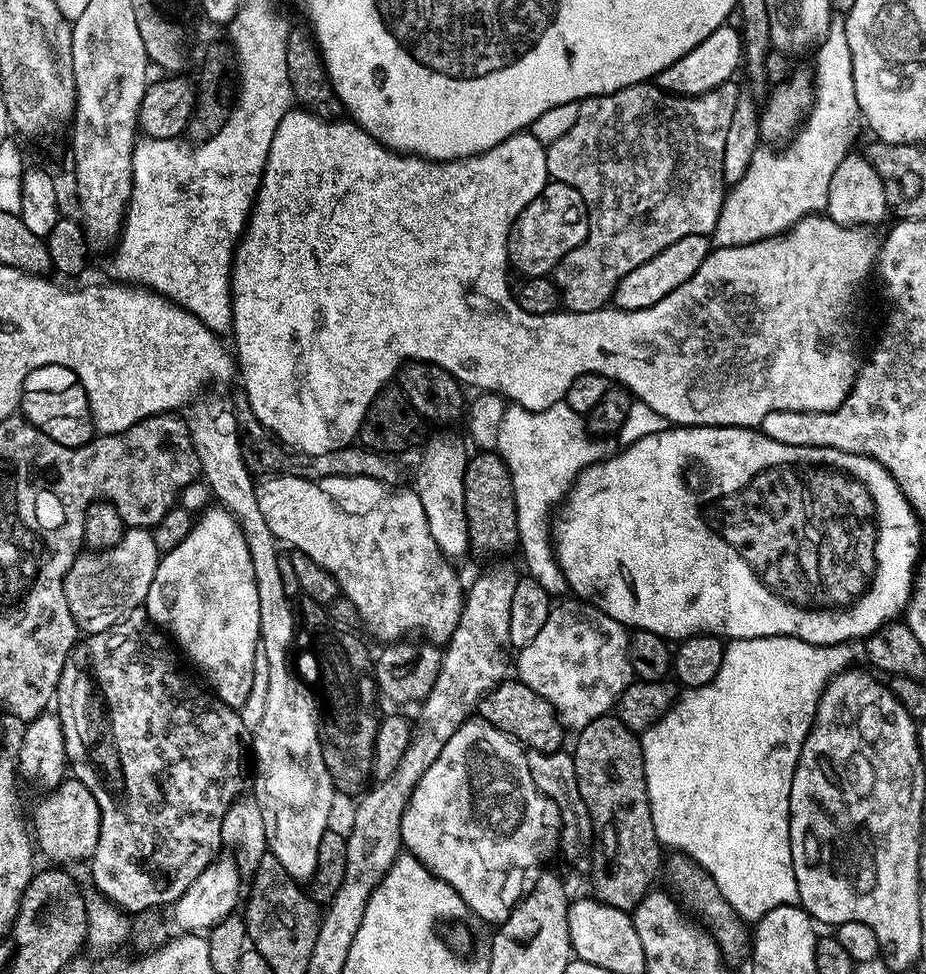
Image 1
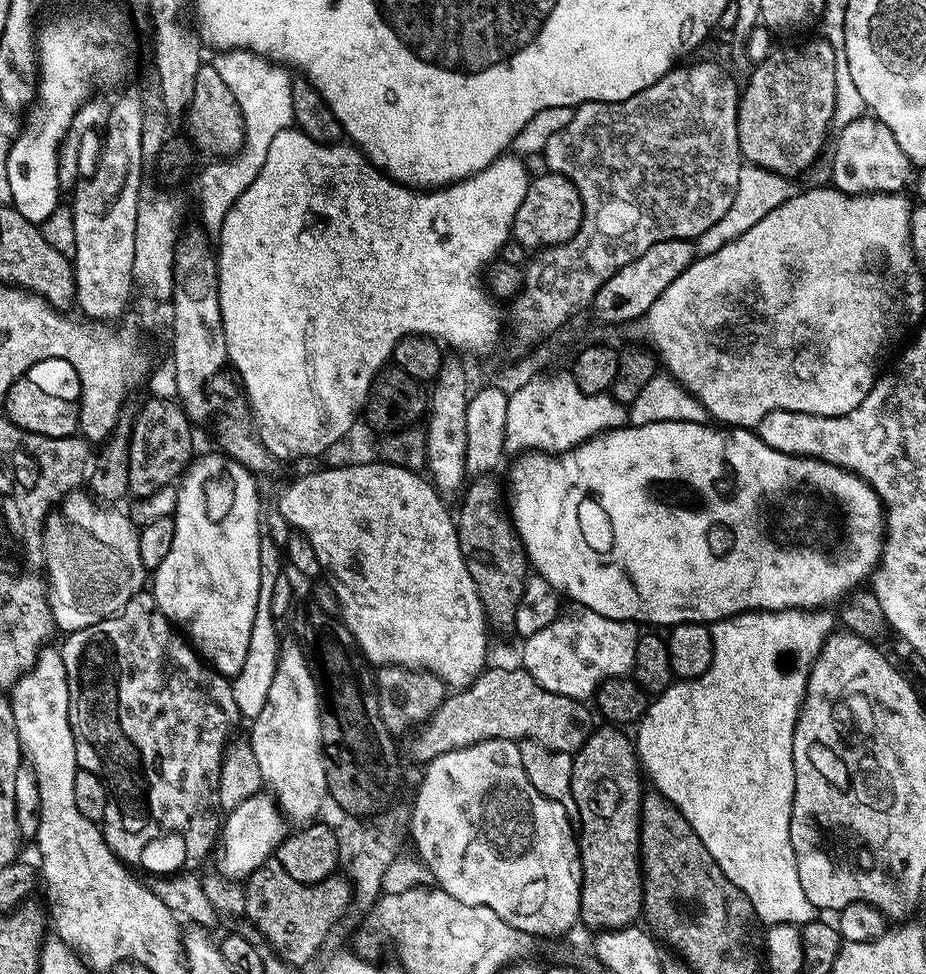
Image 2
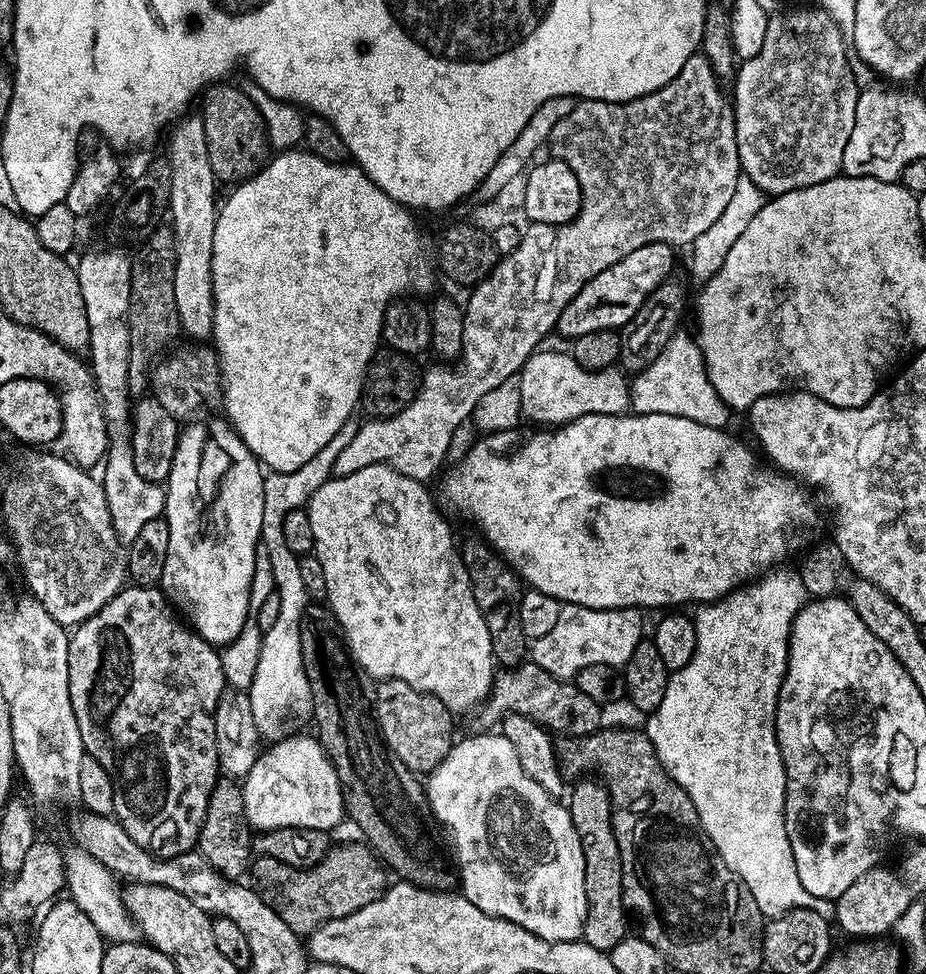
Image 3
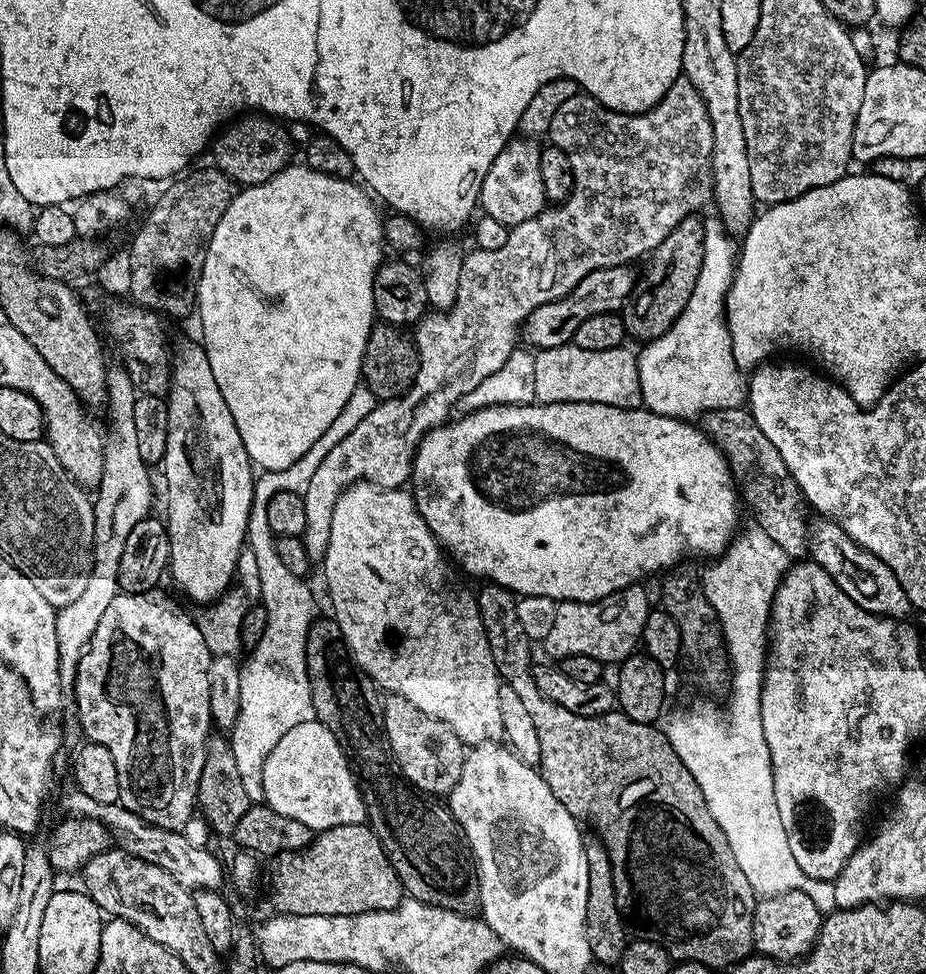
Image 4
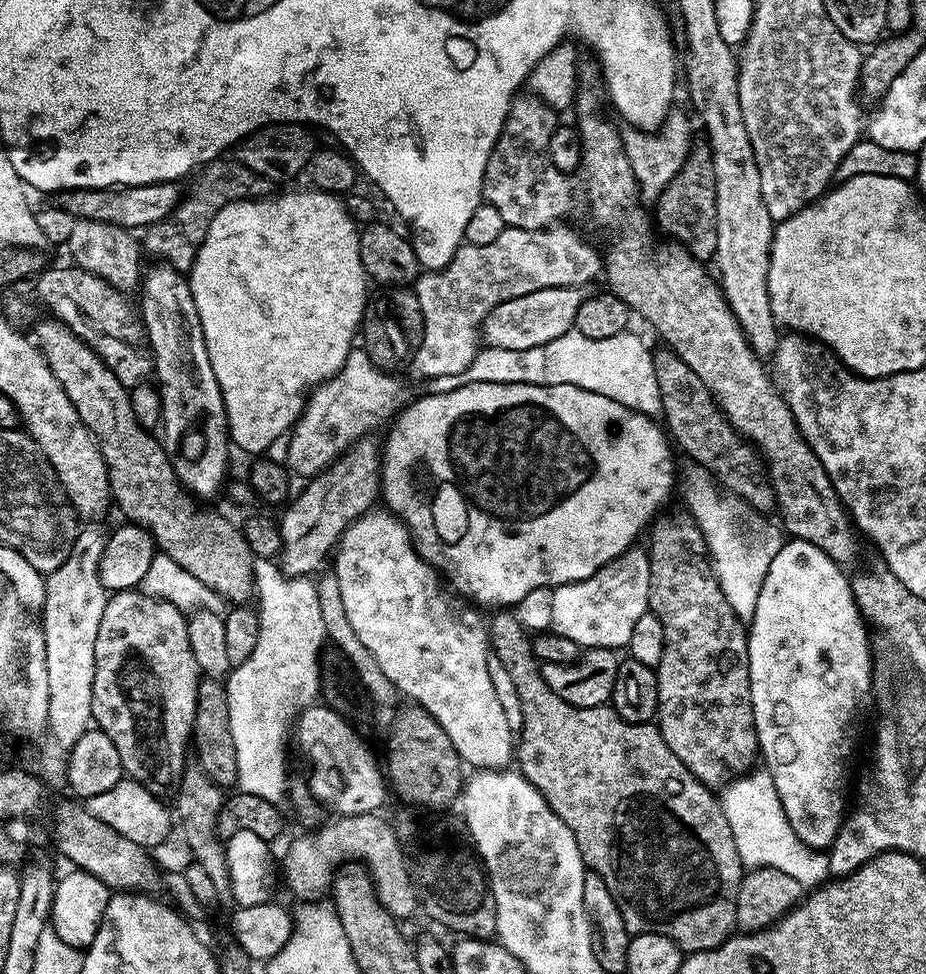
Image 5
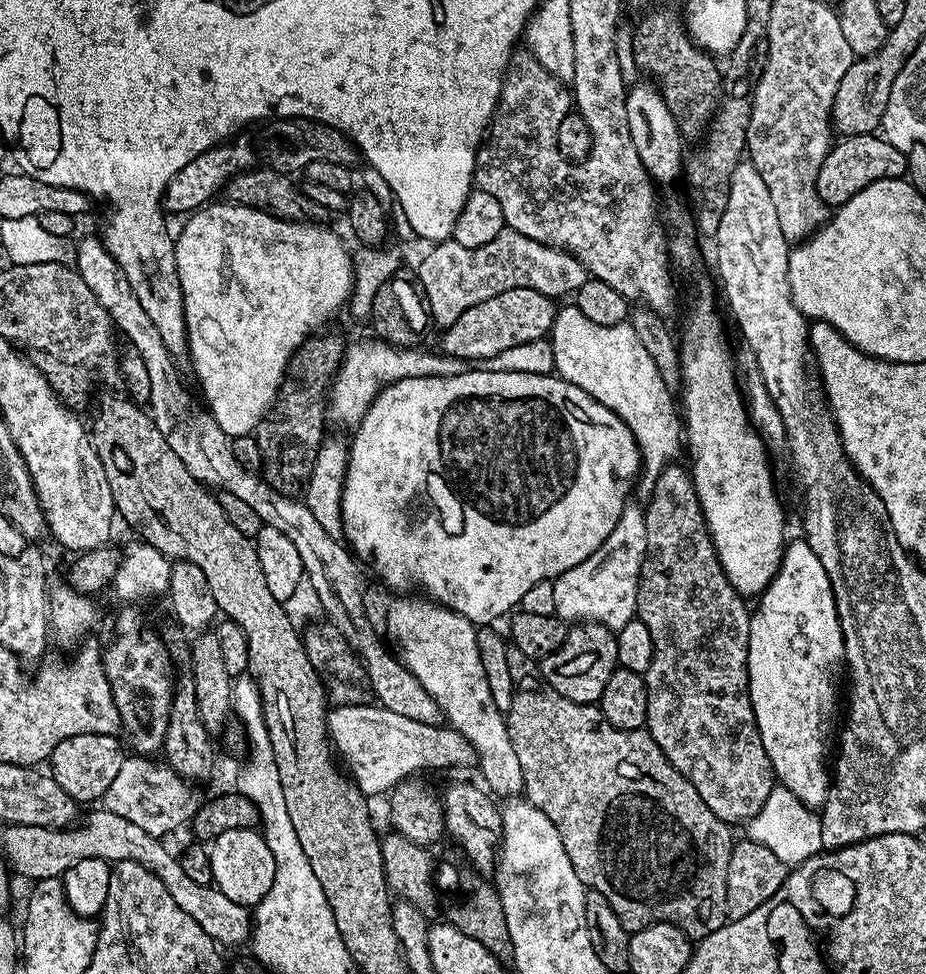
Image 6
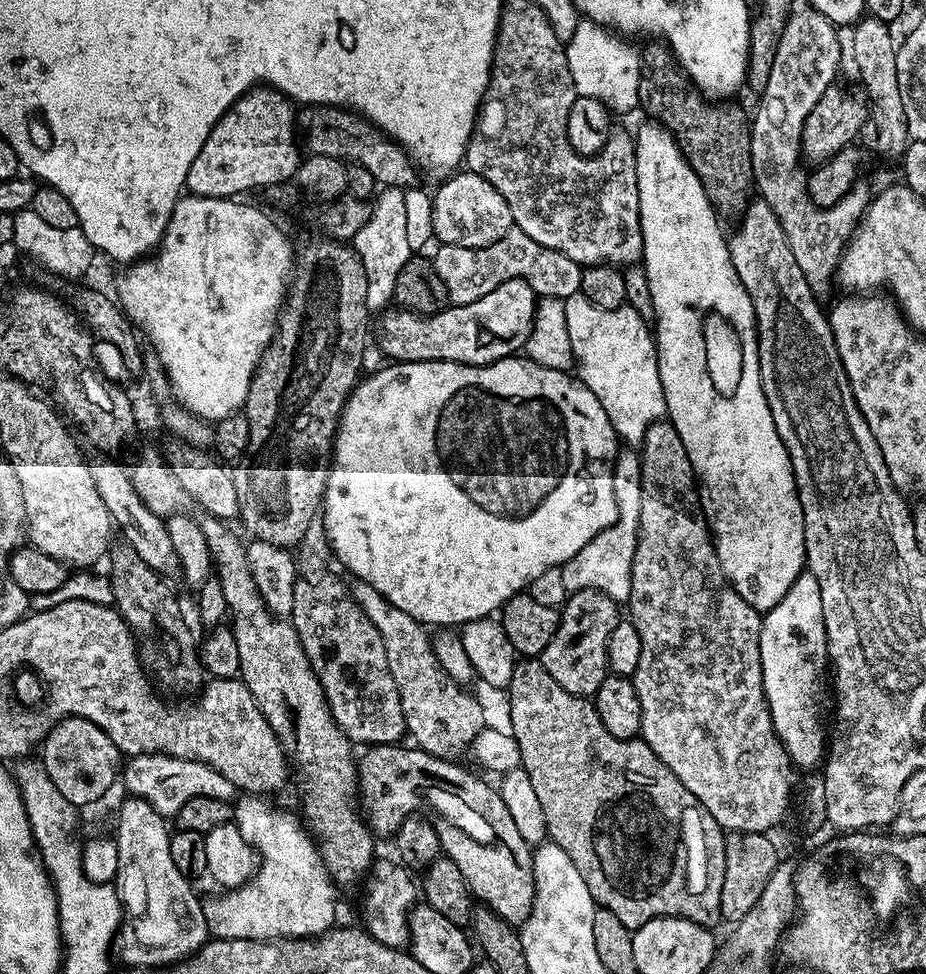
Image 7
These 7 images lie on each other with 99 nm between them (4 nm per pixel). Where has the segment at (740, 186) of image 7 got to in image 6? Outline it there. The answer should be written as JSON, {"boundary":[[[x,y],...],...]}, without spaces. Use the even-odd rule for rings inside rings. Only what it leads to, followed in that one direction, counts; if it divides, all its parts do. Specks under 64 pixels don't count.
{"boundary":[[[656,10],[646,15],[638,24],[635,23],[631,44],[635,69],[654,76],[652,78],[667,109],[674,115],[681,135],[687,139],[690,137],[690,140],[699,137],[706,123],[715,115],[723,92],[723,73],[713,61],[715,59],[693,42],[677,11]]]}

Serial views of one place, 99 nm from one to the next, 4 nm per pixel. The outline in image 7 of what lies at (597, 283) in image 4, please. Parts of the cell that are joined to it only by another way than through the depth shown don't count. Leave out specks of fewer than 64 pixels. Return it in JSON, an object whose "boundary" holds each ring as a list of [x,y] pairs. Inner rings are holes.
{"boundary":[[[514,278],[474,302],[449,306],[432,316],[392,306],[380,316],[380,348],[389,361],[402,364],[435,360],[492,364],[517,355],[525,347],[534,326],[537,301],[536,291],[522,278]]]}

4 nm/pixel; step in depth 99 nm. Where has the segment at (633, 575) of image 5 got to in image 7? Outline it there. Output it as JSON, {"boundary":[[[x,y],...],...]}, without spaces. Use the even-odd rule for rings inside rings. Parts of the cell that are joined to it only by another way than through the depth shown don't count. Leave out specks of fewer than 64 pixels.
{"boundary":[[[620,450],[616,453],[616,465],[612,467],[614,478],[614,502],[616,520],[608,528],[603,528],[574,558],[570,558],[560,568],[562,582],[569,594],[593,588],[617,602],[627,601],[630,594],[630,578],[634,566],[634,550],[638,542],[639,515],[642,507],[641,453],[636,450]]]}

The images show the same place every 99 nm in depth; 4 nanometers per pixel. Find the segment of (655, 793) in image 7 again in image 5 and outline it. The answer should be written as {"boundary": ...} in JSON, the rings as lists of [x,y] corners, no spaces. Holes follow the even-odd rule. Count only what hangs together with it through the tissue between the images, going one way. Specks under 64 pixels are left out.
{"boundary":[[[496,610],[491,613],[491,616],[486,624],[491,655],[496,656],[498,662],[502,662],[502,666],[506,666],[510,679],[514,682],[514,690],[518,690],[518,699],[522,701],[522,730],[518,733],[518,764],[520,760],[518,771],[535,786],[538,794],[542,794],[542,798],[546,798],[550,810],[554,810],[554,814],[558,814],[558,818],[562,818],[562,822],[570,826],[570,834],[574,834],[574,842],[578,842],[578,850],[584,859],[585,869],[597,872],[602,882],[606,882],[614,902],[618,902],[618,911],[622,913],[622,922],[626,922],[629,937],[657,932],[673,940],[685,954],[714,950],[722,942],[726,942],[738,928],[736,899],[740,879],[744,877],[746,868],[740,862],[738,846],[734,846],[734,834],[730,830],[730,822],[726,822],[726,814],[713,789],[703,784],[694,774],[690,774],[690,770],[680,761],[678,754],[674,754],[674,750],[666,746],[666,738],[662,738],[660,729],[655,723],[626,722],[608,704],[593,708],[579,708],[570,706],[570,702],[562,702],[562,698],[558,698],[558,694],[554,694],[554,690],[550,690],[550,686],[546,686],[546,682],[541,678],[536,655],[532,652],[533,637],[522,626],[522,622],[518,622],[515,611]]]}

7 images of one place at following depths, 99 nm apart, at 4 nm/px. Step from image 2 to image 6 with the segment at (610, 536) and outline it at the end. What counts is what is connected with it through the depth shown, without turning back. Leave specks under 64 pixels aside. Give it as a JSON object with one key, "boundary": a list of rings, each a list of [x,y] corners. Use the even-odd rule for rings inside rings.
{"boundary":[[[467,370],[452,377],[404,378],[402,381],[396,381],[381,390],[377,397],[374,398],[369,409],[366,410],[365,417],[354,428],[354,434],[356,434],[356,437],[350,440],[348,473],[345,475],[344,493],[341,496],[343,539],[346,541],[348,548],[354,553],[357,561],[363,562],[364,564],[365,562],[373,564],[376,567],[377,574],[390,587],[404,588],[407,584],[417,584],[424,591],[421,593],[427,599],[434,600],[444,608],[449,608],[458,614],[462,614],[462,618],[466,618],[471,624],[477,626],[491,625],[493,622],[496,622],[492,620],[498,619],[499,616],[506,615],[505,617],[507,617],[519,605],[520,599],[534,586],[538,586],[538,582],[542,582],[543,580],[553,581],[556,577],[566,574],[566,570],[570,570],[574,566],[586,562],[586,558],[590,558],[590,554],[594,554],[594,550],[598,550],[598,546],[602,546],[602,542],[606,542],[610,530],[614,530],[614,526],[618,526],[618,518],[622,514],[624,505],[629,503],[630,497],[633,495],[634,481],[640,476],[640,466],[642,463],[640,459],[640,448],[636,444],[634,434],[626,426],[626,422],[622,422],[609,408],[602,406],[602,402],[590,398],[590,394],[586,394],[586,390],[582,390],[578,386],[574,386],[570,382],[560,379],[555,374],[484,372],[481,370],[474,370],[473,372],[473,370]]]}

